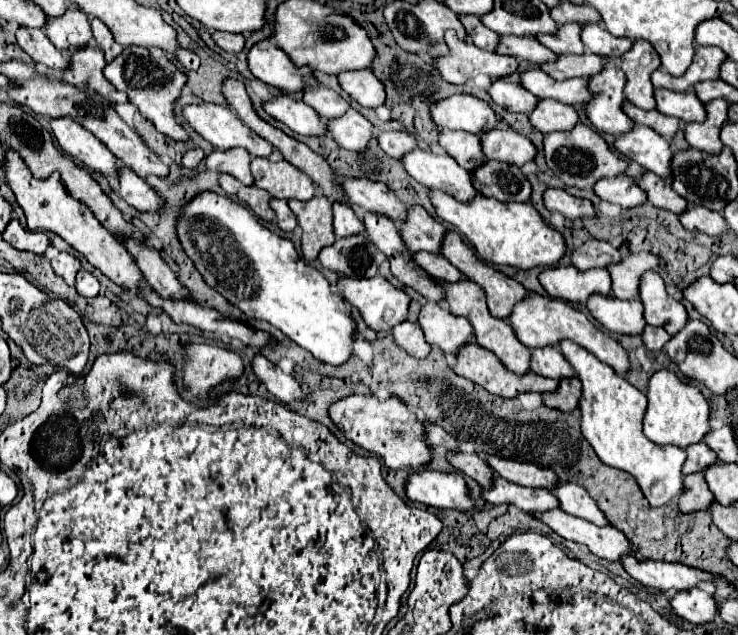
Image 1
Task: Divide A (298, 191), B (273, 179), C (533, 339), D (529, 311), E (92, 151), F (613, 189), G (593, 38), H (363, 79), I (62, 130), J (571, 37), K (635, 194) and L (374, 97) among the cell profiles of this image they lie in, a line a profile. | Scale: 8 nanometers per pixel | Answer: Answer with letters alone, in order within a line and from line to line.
A B
C D
E I
F K
G
H L
J

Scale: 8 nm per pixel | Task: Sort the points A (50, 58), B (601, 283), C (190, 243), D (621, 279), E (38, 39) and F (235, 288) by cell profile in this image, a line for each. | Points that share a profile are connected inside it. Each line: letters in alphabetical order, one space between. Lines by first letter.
A E
B
C F
D

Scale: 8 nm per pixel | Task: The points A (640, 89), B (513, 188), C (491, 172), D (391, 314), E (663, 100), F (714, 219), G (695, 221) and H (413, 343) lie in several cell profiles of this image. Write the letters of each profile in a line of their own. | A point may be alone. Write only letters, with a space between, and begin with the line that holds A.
A
B C
D
E
F G
H

